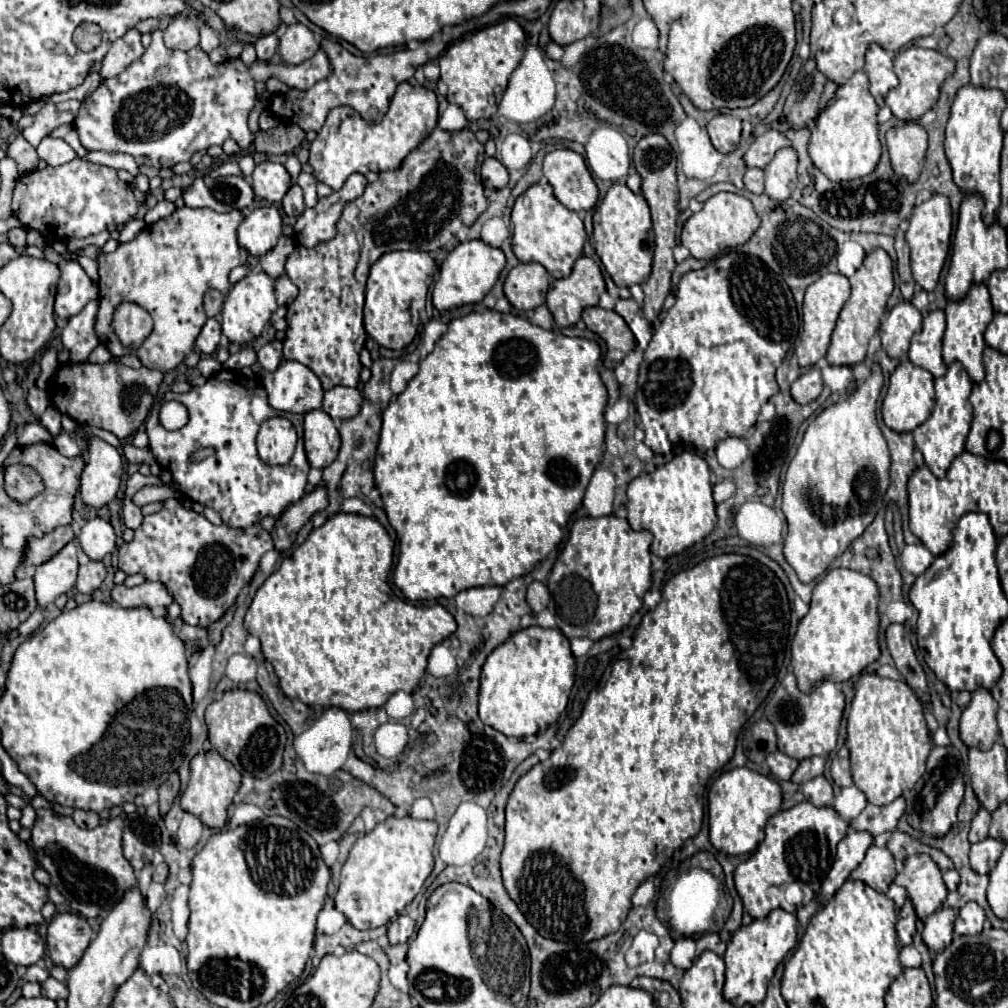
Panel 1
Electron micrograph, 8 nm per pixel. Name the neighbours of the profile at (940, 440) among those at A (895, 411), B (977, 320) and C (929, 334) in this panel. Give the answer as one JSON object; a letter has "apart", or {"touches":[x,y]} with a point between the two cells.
{"A":{"touches":[932,408]},"B":{"touches":[964,370]},"C":{"touches":[943,375]}}

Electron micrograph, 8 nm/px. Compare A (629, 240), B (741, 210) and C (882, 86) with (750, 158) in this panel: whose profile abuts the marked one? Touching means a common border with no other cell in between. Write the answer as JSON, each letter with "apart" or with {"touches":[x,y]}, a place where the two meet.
{"A":"apart","B":"apart","C":"apart"}

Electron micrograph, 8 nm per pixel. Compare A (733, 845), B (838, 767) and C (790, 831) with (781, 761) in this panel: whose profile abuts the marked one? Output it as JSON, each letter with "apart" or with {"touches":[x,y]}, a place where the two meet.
{"A":{"touches":[774,777]},"B":"apart","C":"apart"}

